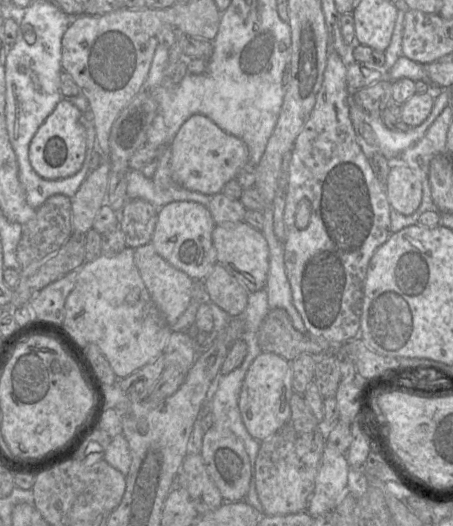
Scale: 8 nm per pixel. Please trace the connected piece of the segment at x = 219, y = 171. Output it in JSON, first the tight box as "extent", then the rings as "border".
{"extent":[170,114,249,196],"border":[[[202,114],[192,115],[184,122],[170,148],[173,181],[183,188],[208,196],[222,192],[224,185],[236,178],[240,168],[249,161],[246,144]]]}

